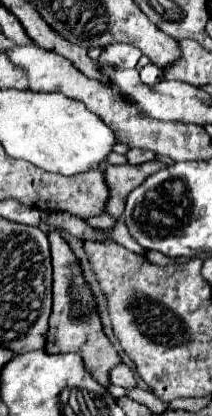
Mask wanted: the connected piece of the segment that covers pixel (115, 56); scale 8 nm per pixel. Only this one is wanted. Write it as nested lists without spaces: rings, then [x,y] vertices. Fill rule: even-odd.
[[[113,44],[103,50],[99,56],[99,62],[103,66],[115,66],[115,68],[135,68],[141,58],[141,50],[129,44]]]

